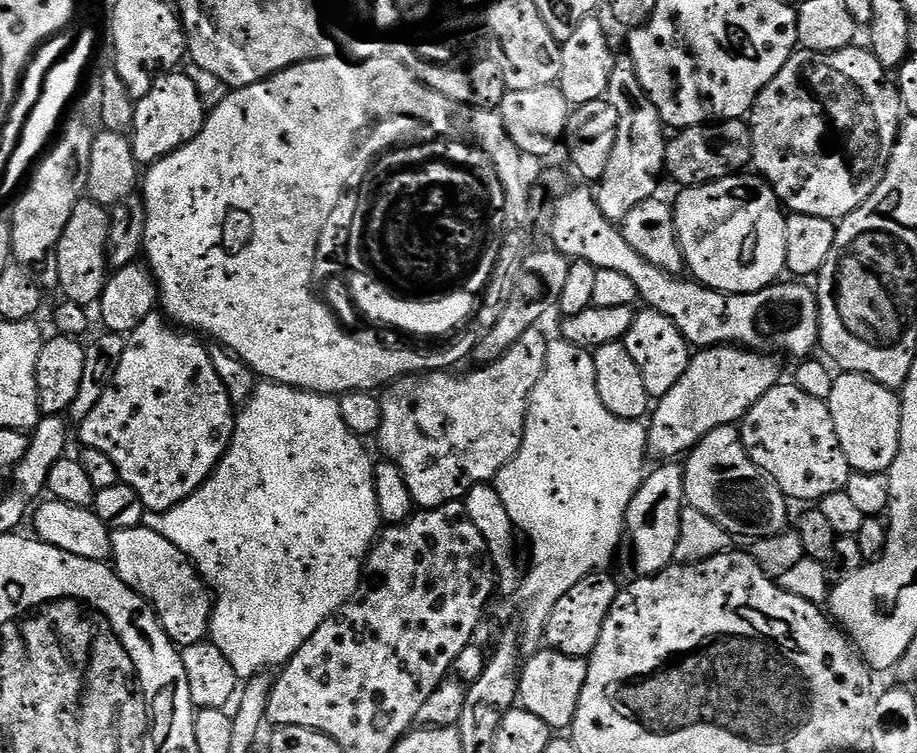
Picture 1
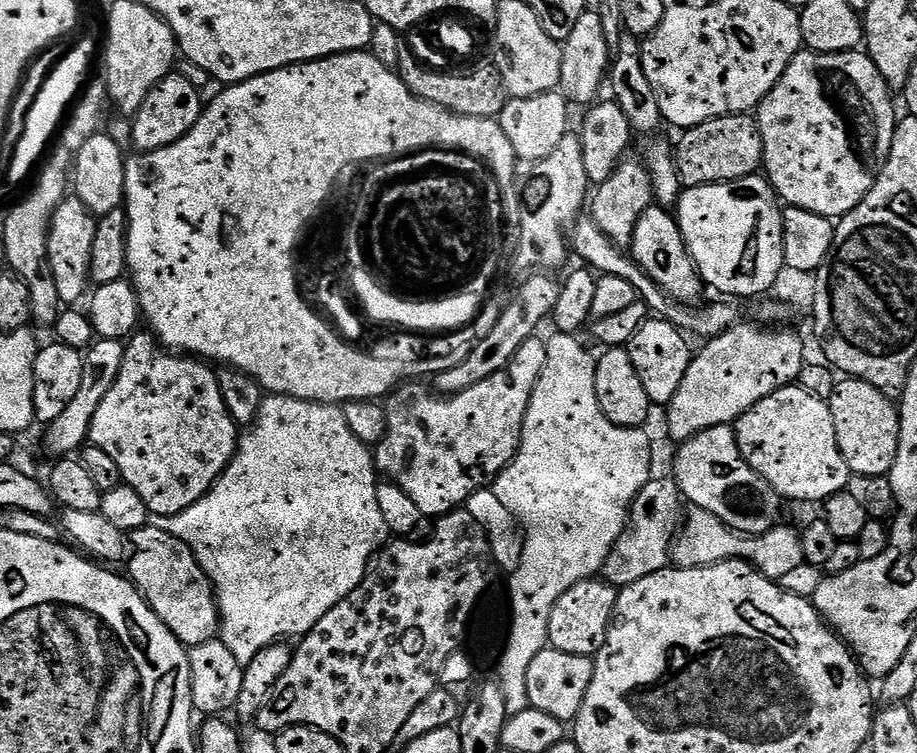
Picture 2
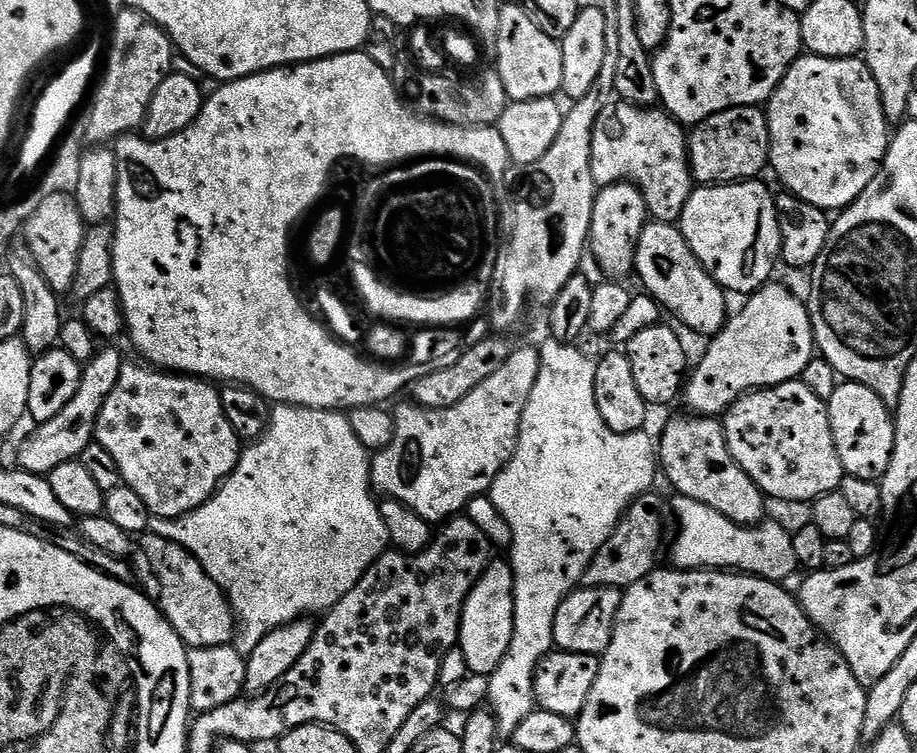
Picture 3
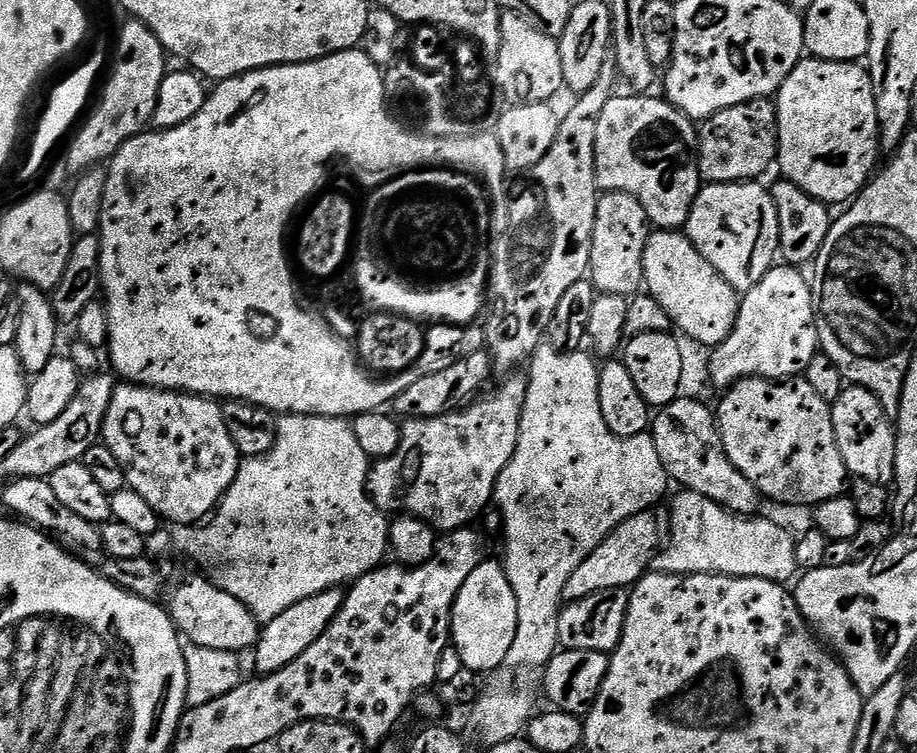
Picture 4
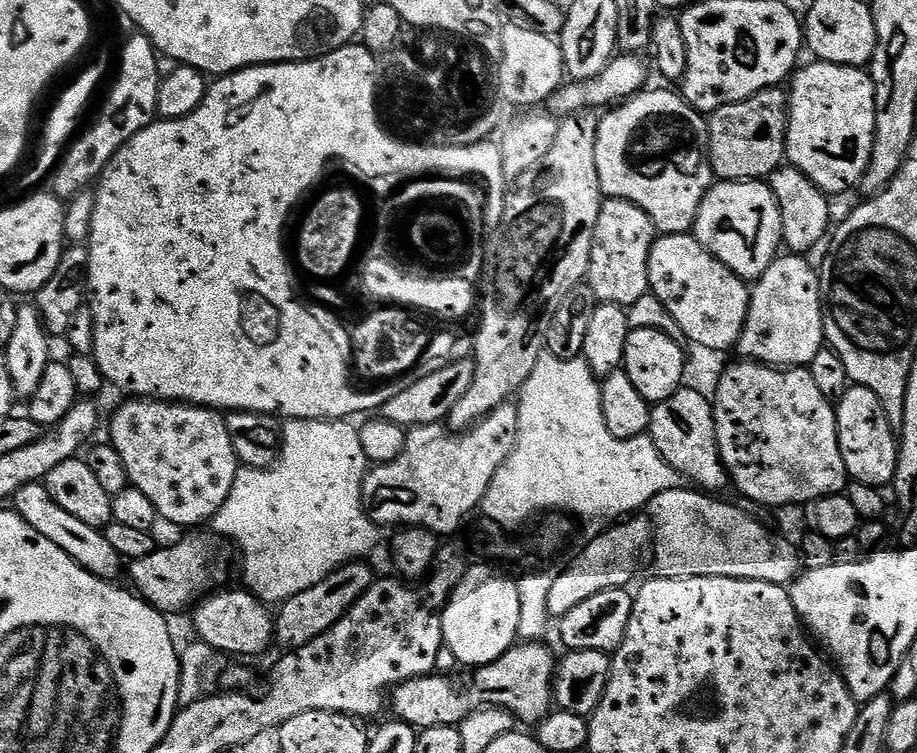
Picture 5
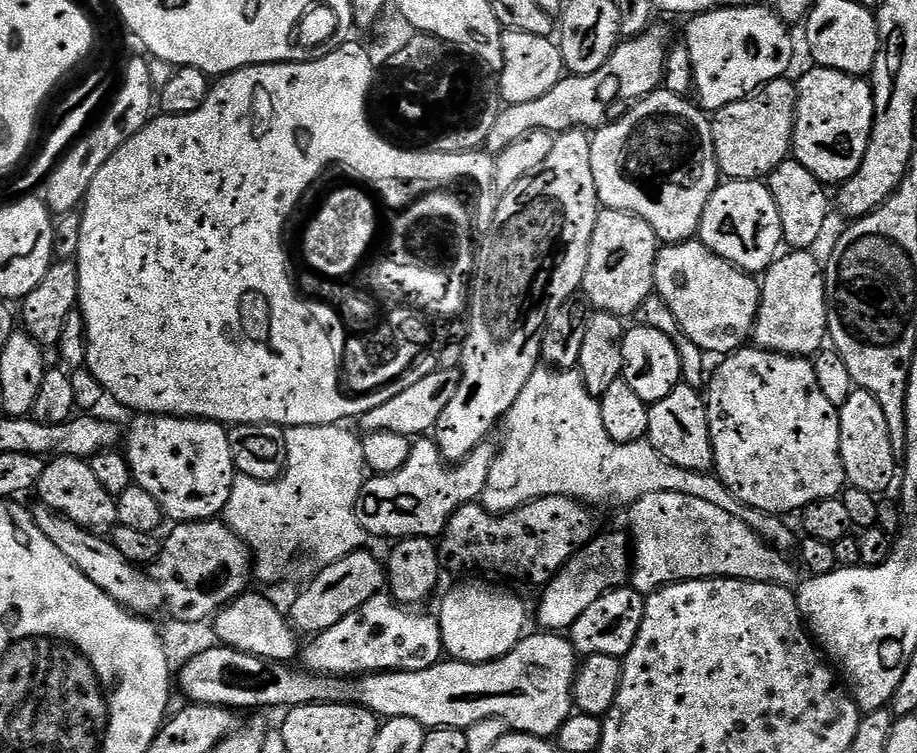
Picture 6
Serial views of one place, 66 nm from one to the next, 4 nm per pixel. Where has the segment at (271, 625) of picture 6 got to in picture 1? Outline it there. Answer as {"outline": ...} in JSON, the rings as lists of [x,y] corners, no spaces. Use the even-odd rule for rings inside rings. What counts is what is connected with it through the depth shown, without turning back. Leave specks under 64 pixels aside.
{"outline":[[[143,526],[117,528],[112,532],[111,563],[120,581],[139,592],[149,604],[164,633],[181,649],[203,641],[209,635],[214,607],[210,589],[186,554],[162,534]]]}

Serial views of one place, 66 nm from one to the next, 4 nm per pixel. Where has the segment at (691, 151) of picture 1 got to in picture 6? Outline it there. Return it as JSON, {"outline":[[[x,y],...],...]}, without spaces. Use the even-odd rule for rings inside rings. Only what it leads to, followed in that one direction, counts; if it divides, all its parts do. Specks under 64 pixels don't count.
{"outline":[[[772,80],[751,96],[722,106],[711,117],[714,154],[721,177],[763,181],[783,160],[789,159],[796,125],[796,84],[790,81]]]}

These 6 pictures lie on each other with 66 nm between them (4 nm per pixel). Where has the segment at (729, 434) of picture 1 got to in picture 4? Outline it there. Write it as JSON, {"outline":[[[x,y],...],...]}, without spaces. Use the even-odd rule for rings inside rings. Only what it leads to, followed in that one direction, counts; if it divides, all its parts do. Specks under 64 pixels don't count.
{"outline":[[[678,398],[667,404],[665,408],[659,409],[653,415],[650,425],[650,435],[654,438],[654,446],[658,446],[658,458],[662,458],[665,472],[675,483],[676,480],[680,483],[681,489],[702,494],[706,498],[710,498],[710,502],[718,502],[723,508],[735,512],[738,516],[753,515],[757,511],[756,503],[761,503],[762,497],[756,487],[730,462],[730,458],[722,446],[715,411],[711,407],[708,409],[700,400],[684,399]]]}

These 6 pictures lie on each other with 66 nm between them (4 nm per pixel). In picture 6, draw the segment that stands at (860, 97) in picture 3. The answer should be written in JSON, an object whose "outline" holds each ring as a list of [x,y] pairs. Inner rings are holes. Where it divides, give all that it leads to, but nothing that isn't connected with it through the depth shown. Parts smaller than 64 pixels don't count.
{"outline":[[[812,66],[796,84],[796,125],[791,155],[825,186],[839,186],[862,166],[876,117],[867,79]]]}

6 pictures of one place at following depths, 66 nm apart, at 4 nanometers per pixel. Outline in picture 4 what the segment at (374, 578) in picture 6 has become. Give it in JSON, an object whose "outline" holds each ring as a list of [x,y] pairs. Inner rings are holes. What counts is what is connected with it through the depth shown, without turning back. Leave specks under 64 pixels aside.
{"outline":[[[343,587],[324,590],[322,594],[314,594],[314,598],[304,598],[302,602],[294,602],[290,610],[282,610],[278,618],[267,621],[260,629],[260,637],[254,649],[256,655],[257,673],[269,676],[294,662],[298,654],[306,654],[318,638],[330,626],[332,619],[340,612],[340,607],[344,604],[346,592]]]}

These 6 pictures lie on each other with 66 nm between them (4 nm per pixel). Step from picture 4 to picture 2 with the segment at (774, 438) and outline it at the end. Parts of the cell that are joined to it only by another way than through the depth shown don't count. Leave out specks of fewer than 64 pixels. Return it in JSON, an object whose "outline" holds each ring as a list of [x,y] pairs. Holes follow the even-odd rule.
{"outline":[[[799,386],[780,388],[746,410],[734,427],[744,461],[785,501],[823,502],[847,489],[850,473],[834,434],[827,400],[814,398]]]}

